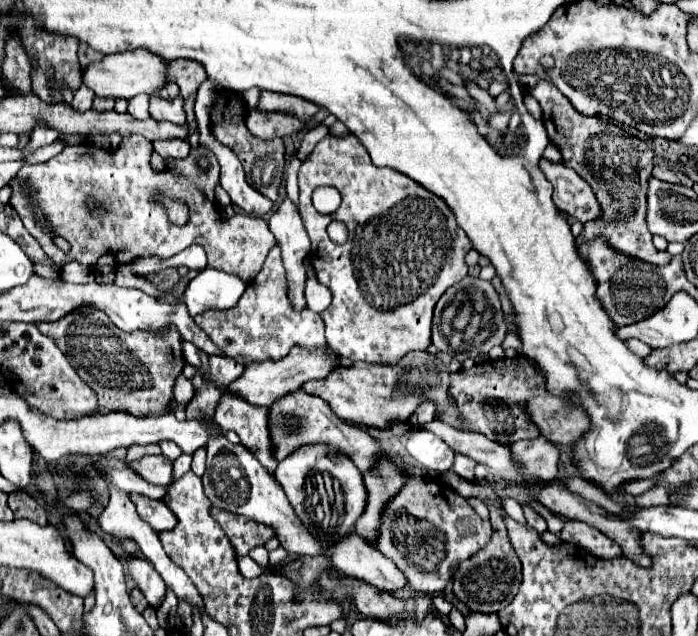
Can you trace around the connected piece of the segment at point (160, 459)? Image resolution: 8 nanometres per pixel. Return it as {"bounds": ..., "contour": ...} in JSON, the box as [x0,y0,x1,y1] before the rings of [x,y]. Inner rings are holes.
{"bounds":[129,455,173,487],"contour":[[[149,455],[135,463],[129,463],[131,469],[137,469],[141,477],[153,485],[169,487],[173,483],[173,461],[163,455]]]}

